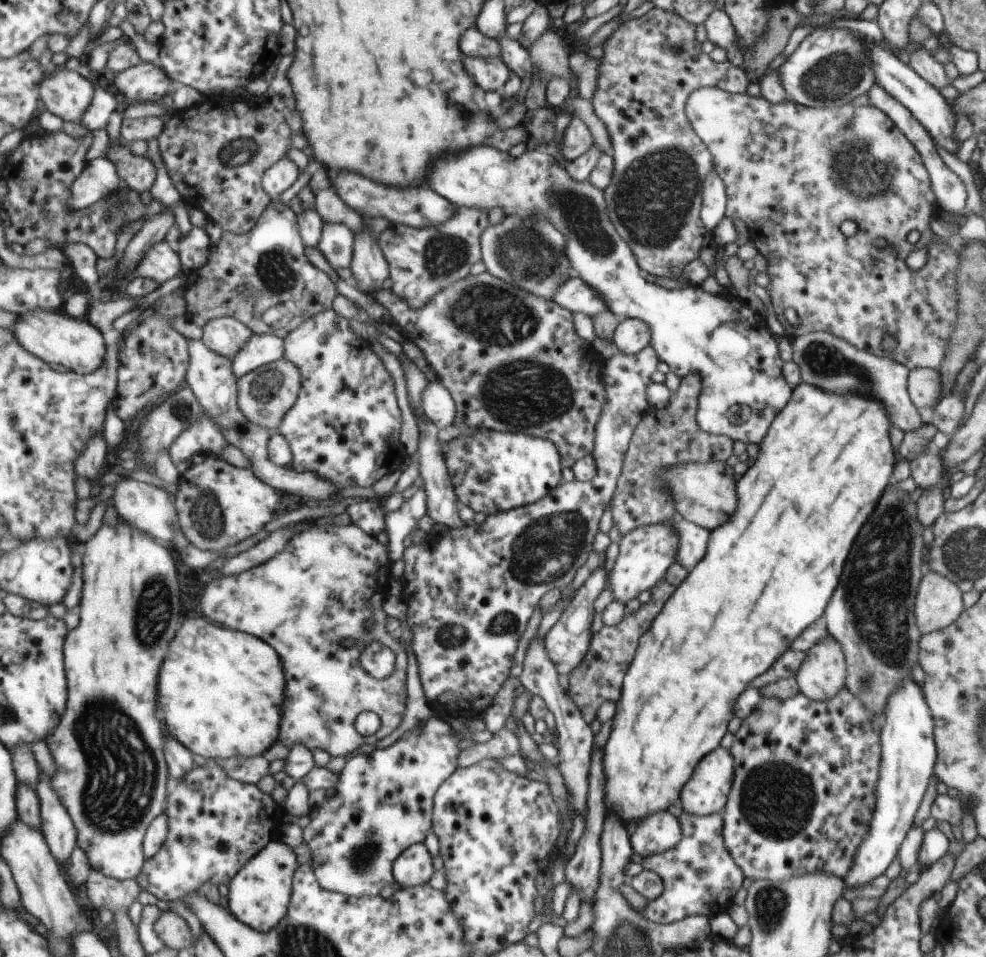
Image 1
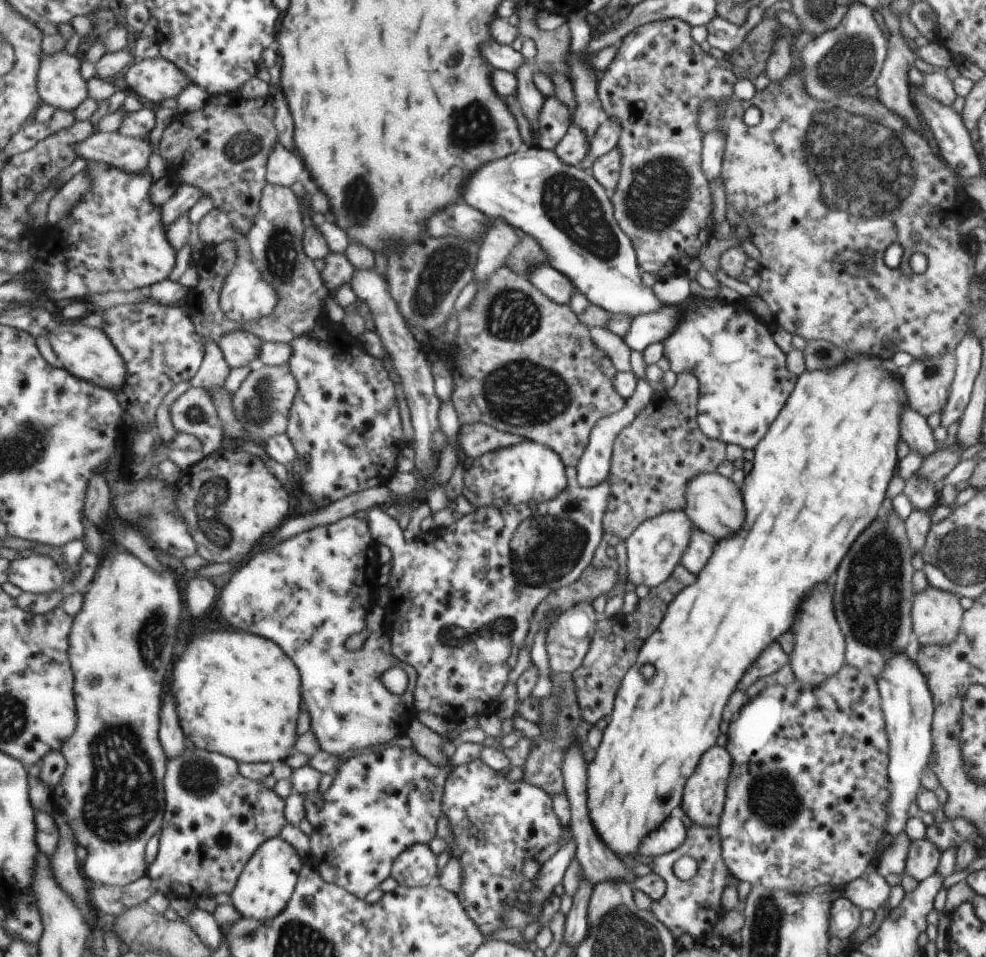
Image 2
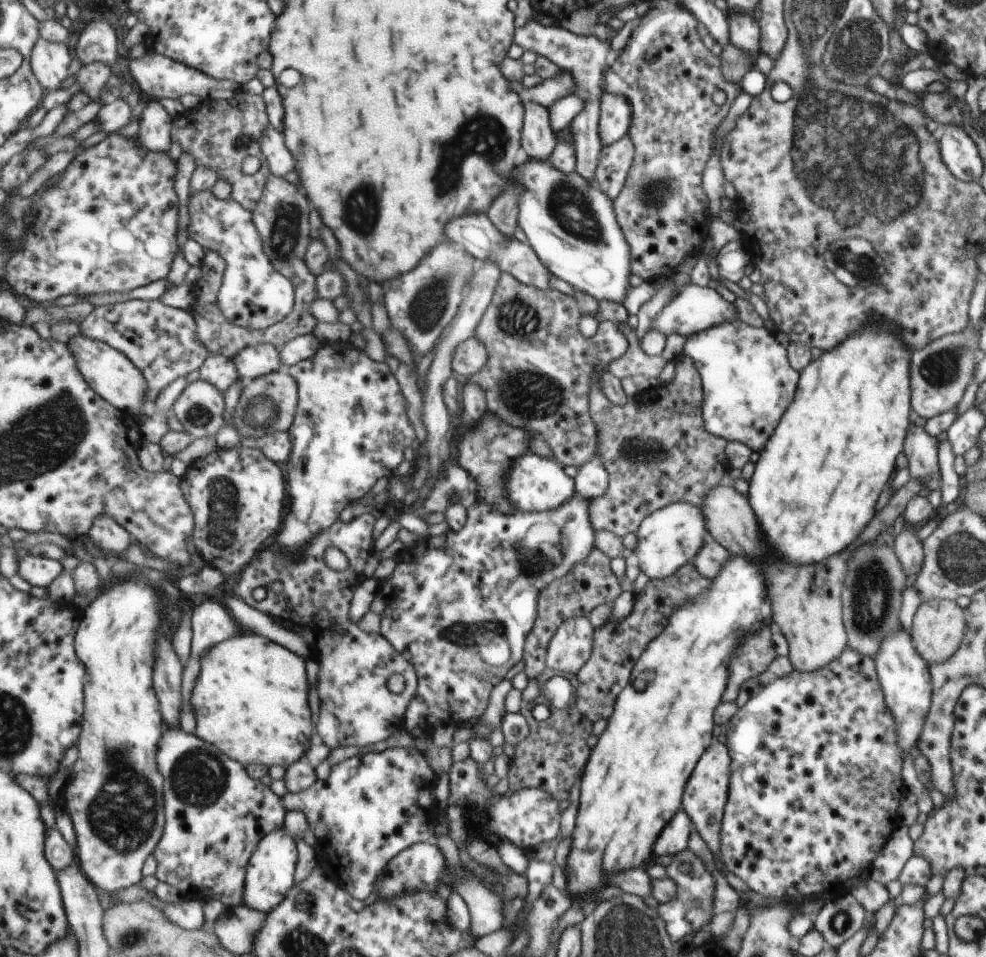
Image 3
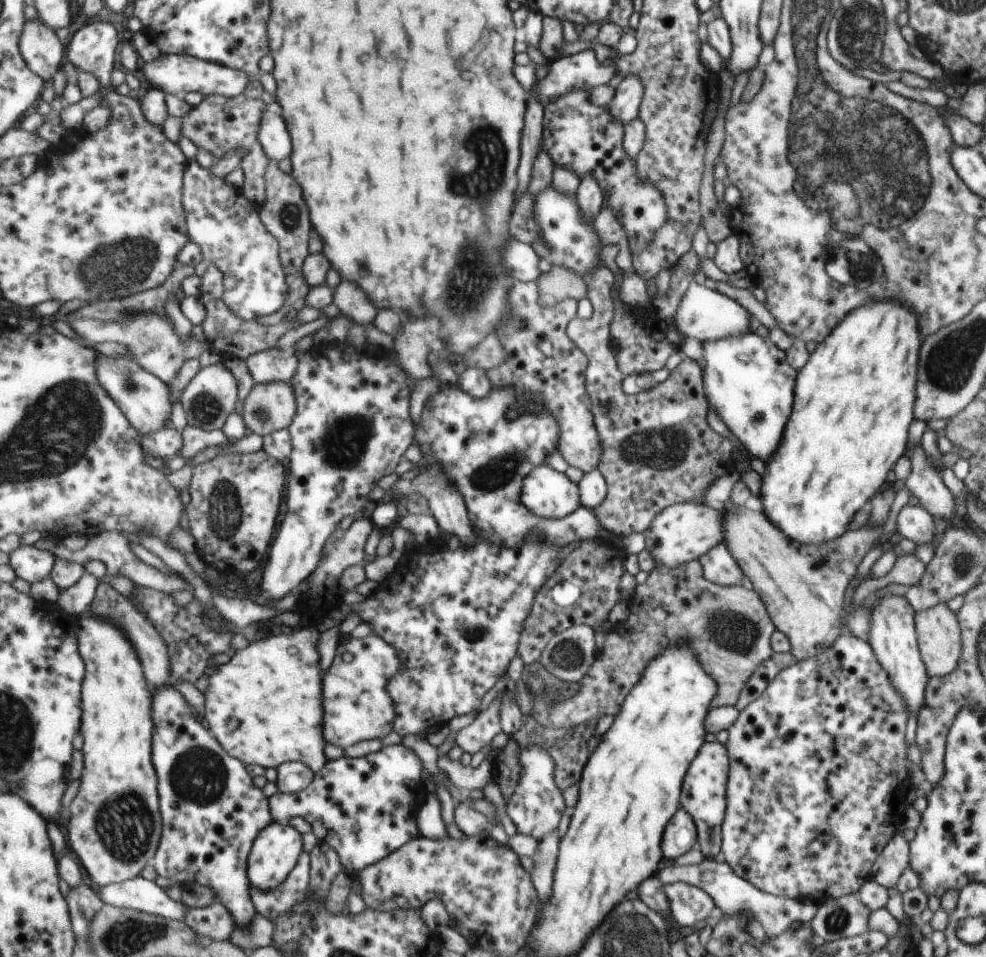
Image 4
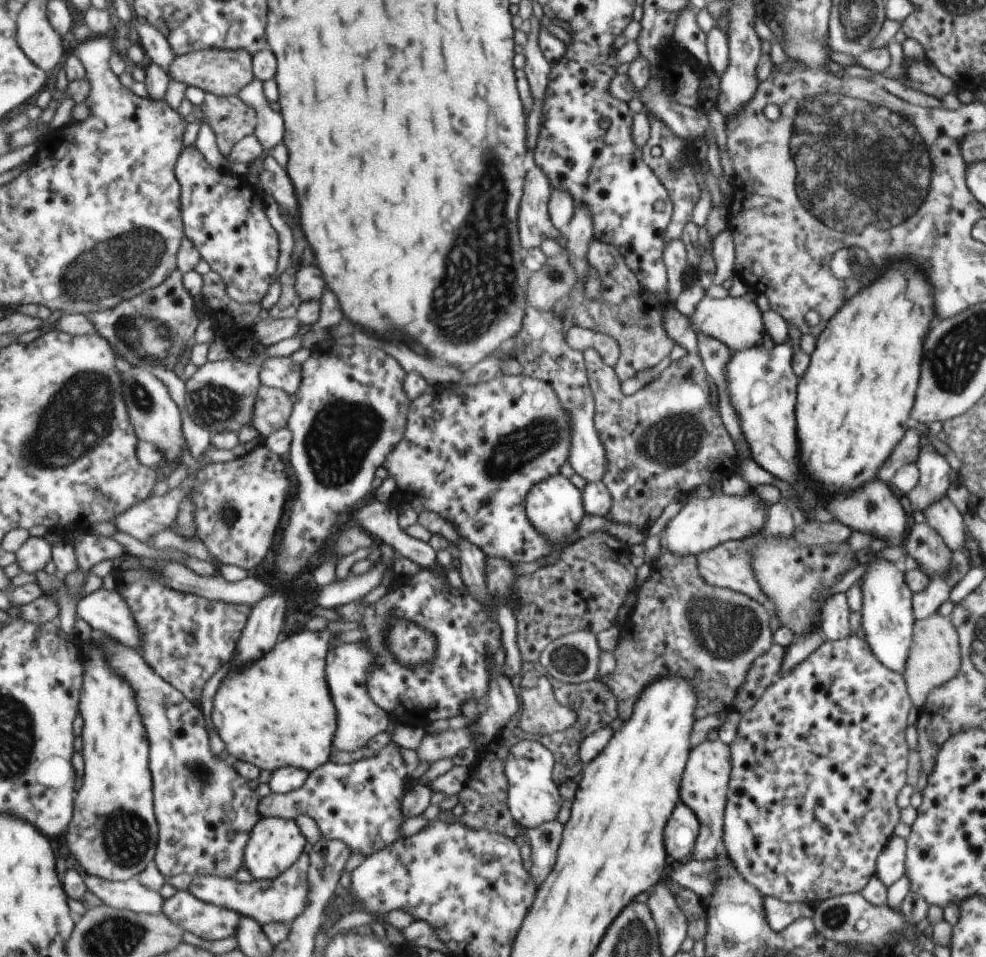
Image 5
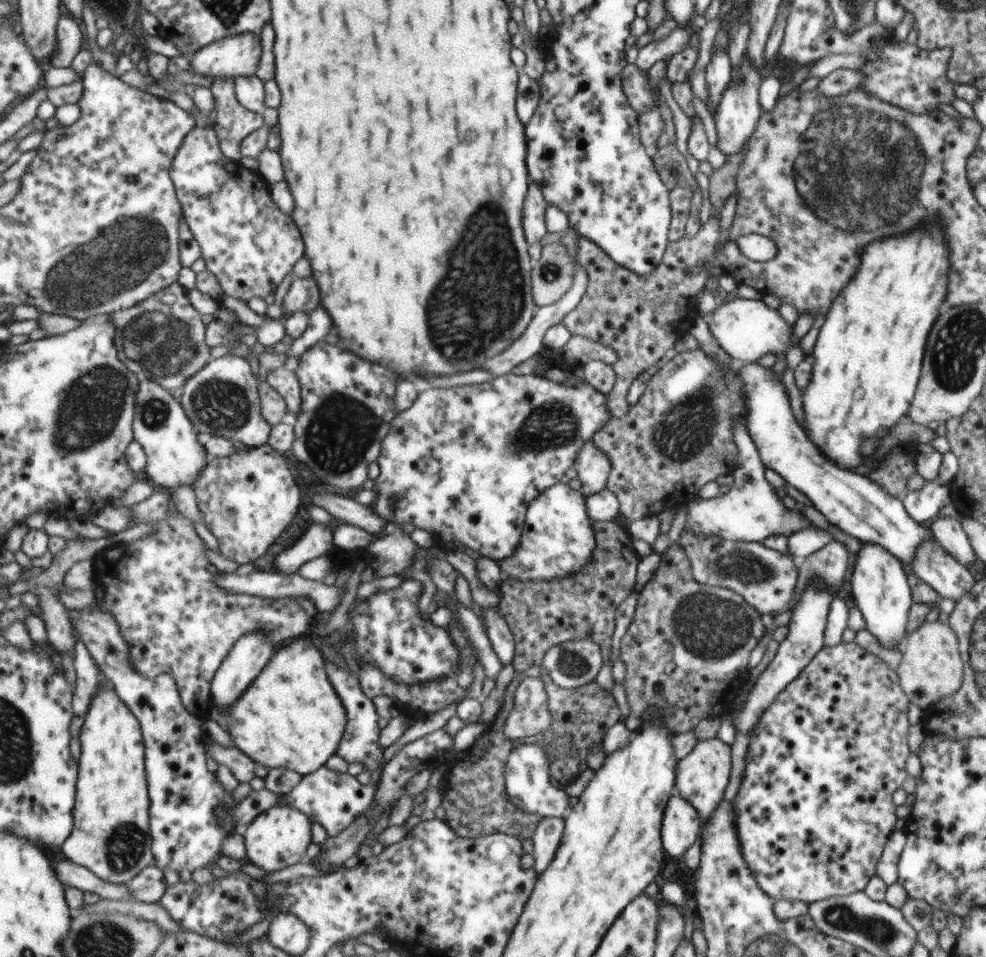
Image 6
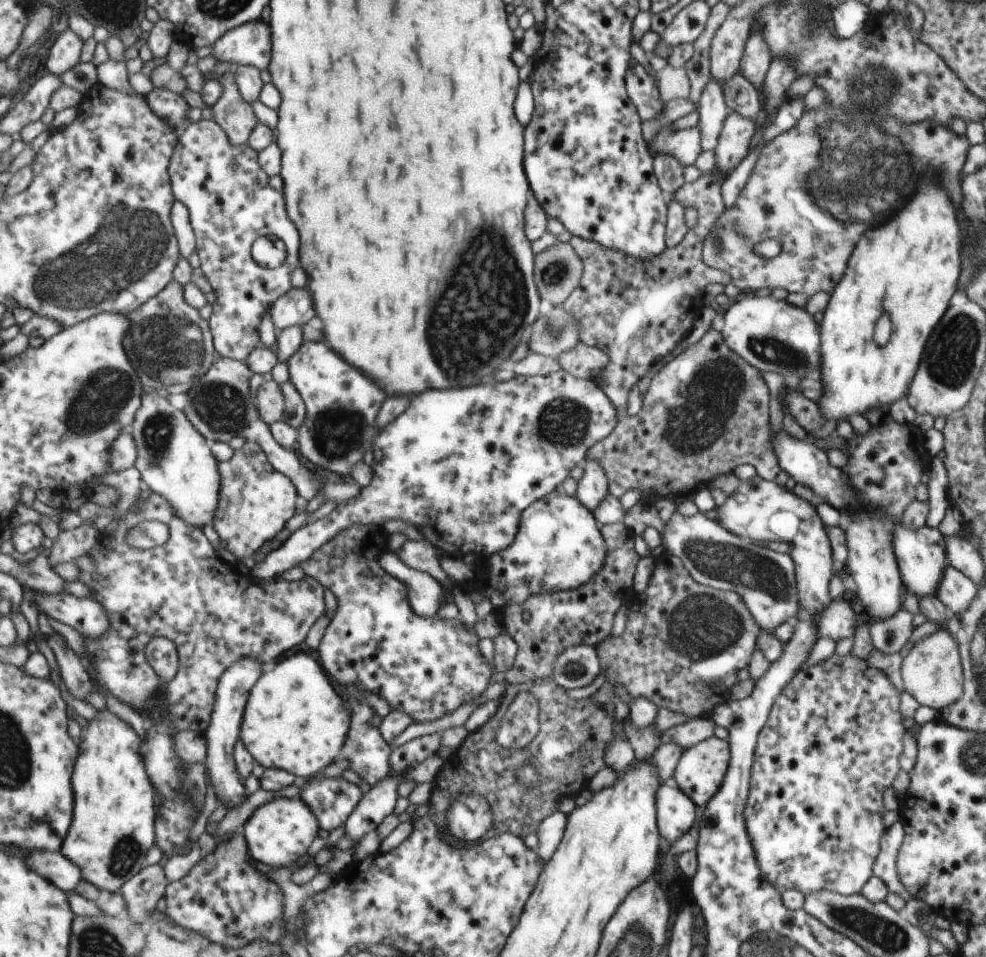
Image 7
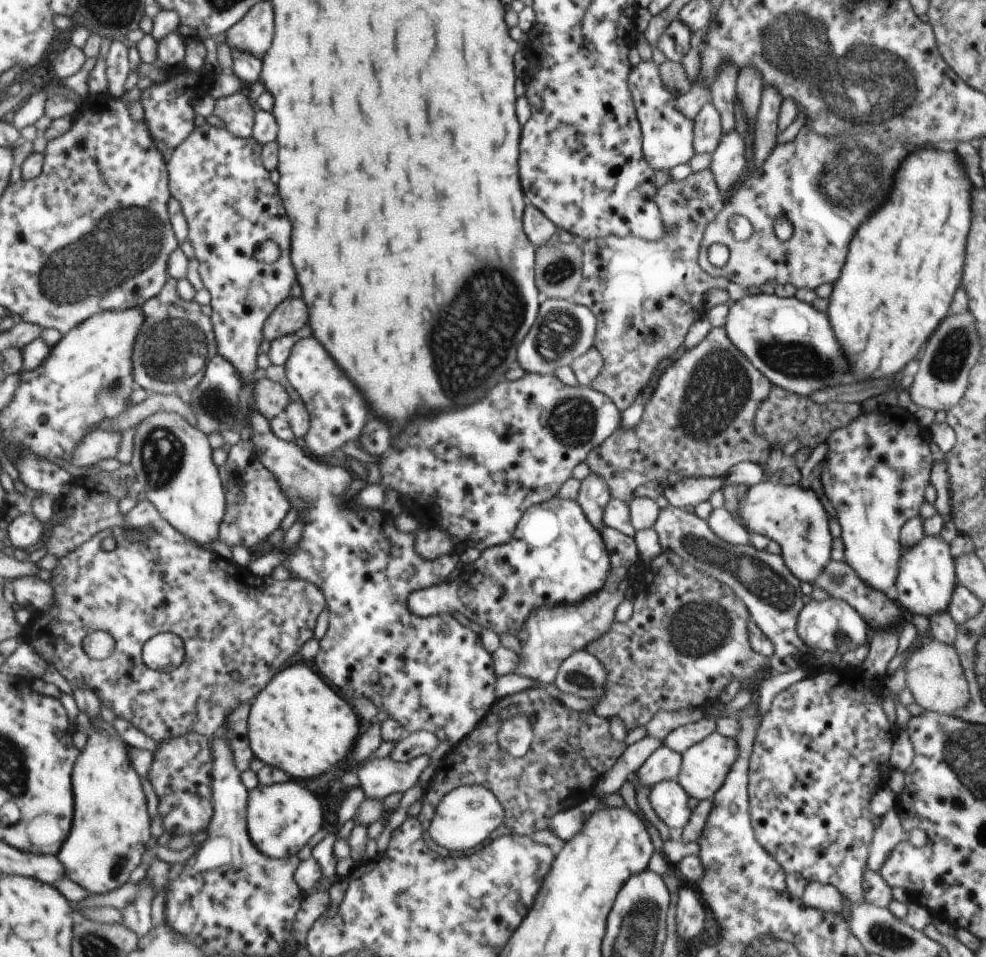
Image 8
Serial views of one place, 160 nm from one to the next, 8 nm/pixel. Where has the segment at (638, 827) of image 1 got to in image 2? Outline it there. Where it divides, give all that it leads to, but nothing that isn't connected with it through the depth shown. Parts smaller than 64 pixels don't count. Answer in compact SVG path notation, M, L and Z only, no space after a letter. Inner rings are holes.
M667 817L667 822L663 821L663 826L659 825L659 830L655 829L655 834L649 834L643 839L640 847L640 854L643 856L661 857L672 850L675 850L684 841L686 829L681 820L676 817Z

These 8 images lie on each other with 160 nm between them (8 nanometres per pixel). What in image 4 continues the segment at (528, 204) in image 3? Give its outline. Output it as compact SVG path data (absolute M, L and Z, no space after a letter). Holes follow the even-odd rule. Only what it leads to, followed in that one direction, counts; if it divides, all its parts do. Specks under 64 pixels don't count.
M551 186L540 192L533 200L532 211L540 230L540 238L546 246L551 248L547 260L551 265L559 265L582 276L593 267L602 266L597 252L602 248L598 238L592 231L592 222L580 218L577 200L574 196L559 193Z

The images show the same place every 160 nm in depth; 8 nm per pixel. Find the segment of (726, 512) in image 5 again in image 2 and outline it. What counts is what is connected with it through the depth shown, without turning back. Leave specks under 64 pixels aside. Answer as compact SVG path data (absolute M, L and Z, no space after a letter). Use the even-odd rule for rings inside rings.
M682 510L667 511L666 513L658 514L657 516L648 518L643 521L633 533L624 540L626 548L626 568L627 581L630 581L635 586L638 584L646 587L657 586L660 582L666 580L673 572L678 564L681 562L682 554L687 550L691 536L695 532L695 526L691 518Z

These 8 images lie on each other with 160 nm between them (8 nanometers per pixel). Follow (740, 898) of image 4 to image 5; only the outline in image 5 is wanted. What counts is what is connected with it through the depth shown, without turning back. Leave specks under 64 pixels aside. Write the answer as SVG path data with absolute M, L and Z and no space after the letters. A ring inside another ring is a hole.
M693 859L676 863L668 876L679 884L681 889L689 889L697 896L706 898L712 893L716 881L717 864L712 859L695 861ZM765 897L763 902L765 921L773 932L783 930L796 918L807 917L812 919L814 913L811 905L803 903L786 903L773 897Z

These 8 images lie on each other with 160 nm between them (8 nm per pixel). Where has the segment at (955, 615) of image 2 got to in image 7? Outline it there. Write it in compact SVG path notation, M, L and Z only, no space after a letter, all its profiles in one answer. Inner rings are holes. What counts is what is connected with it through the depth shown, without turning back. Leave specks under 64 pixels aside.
M941 629L913 644L900 664L904 691L908 692L920 705L934 708L937 712L953 704L962 696L963 686L965 686L962 671L956 642L952 636L949 636L948 631Z

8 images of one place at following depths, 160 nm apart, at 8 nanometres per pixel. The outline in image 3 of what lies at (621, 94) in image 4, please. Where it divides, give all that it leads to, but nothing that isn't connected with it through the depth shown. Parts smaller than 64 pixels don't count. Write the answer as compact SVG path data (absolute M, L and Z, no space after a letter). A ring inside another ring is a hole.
M602 91L598 112L598 137L601 146L610 145L628 132L632 112L627 99Z

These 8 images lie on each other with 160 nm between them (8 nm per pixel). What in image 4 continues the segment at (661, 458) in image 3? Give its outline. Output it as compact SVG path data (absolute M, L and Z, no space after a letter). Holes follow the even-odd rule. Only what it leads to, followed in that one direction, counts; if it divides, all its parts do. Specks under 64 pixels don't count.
M599 265L589 269L583 276L587 292L586 298L592 306L591 316L587 319L575 319L567 325L567 334L586 354L585 387L590 399L590 411L593 414L594 427L597 431L601 454L597 469L604 478L606 495L593 514L599 524L620 539L632 532L642 533L653 522L654 518L667 509L669 504L689 501L702 502L704 490L721 474L733 468L731 460L731 442L715 434L707 422L707 402L701 388L701 370L694 359L684 357L681 362L670 370L667 378L648 390L639 390L634 395L627 395L622 391L622 378L617 368L609 342L611 334L609 325L614 314L611 298L611 286L615 277L606 267Z

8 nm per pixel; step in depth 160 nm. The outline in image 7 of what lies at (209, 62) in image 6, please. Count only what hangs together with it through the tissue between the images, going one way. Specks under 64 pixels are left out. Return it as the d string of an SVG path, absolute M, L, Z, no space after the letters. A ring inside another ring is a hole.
M263 20L238 26L226 32L213 45L213 58L237 67L269 68L272 61L272 28Z

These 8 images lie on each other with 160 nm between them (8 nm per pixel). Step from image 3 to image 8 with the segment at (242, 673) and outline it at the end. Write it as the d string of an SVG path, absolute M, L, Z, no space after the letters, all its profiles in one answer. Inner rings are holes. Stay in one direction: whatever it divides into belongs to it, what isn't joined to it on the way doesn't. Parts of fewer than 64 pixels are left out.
M291 664L277 673L253 700L248 735L254 756L265 765L284 770L291 779L308 782L328 774L355 746L359 718L325 680L307 664Z

